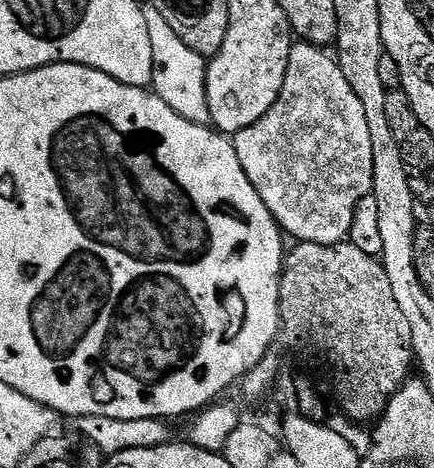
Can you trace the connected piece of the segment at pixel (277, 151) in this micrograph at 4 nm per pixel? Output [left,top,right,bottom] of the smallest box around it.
[232,41,374,245]

